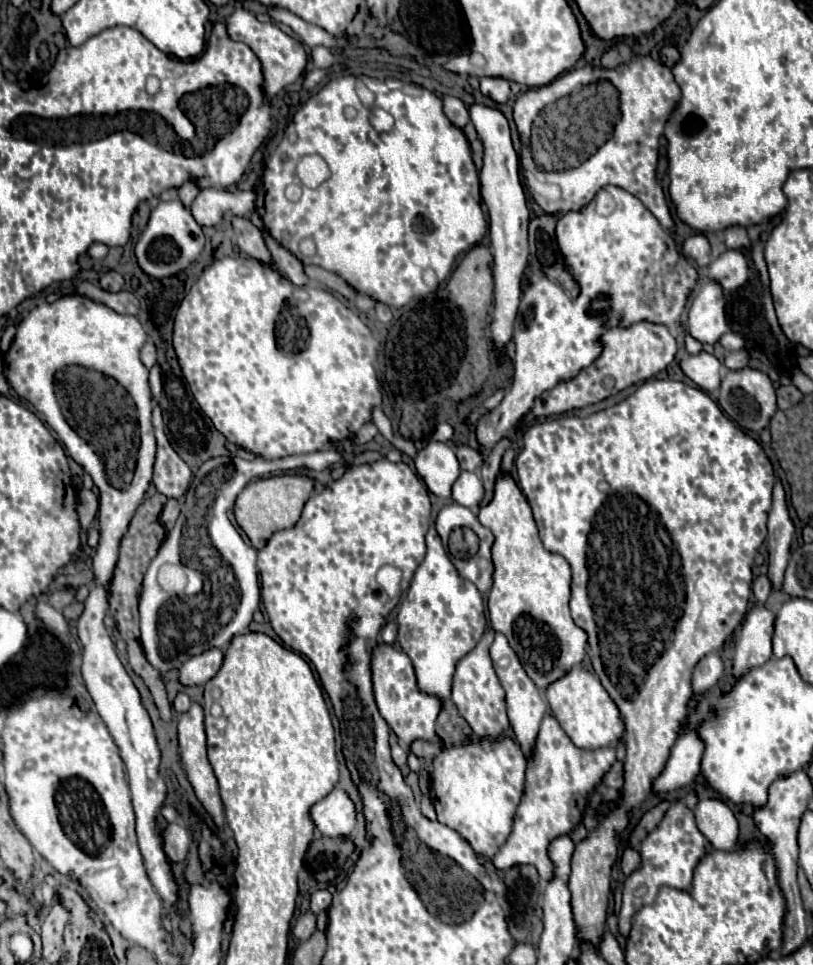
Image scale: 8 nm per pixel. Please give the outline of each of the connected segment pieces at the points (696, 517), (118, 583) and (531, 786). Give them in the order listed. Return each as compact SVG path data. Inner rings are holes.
M651 379L645 381L633 395L623 399L621 403L607 407L603 411L597 411L589 417L577 417L577 415L561 415L561 417L549 417L541 423L531 425L523 433L523 449L519 451L515 459L517 475L521 489L533 509L533 517L539 529L541 543L547 551L557 553L567 559L573 573L571 583L571 617L573 621L583 627L589 635L587 641L587 655L591 659L591 665L595 673L599 675L603 687L615 701L615 705L621 711L621 717L625 721L625 765L623 765L623 787L619 791L621 803L611 809L605 817L599 819L599 825L589 831L589 835L575 845L575 853L571 859L571 907L573 917L577 923L577 939L589 939L595 945L599 943L601 933L605 931L605 917L609 907L609 883L611 883L611 871L619 857L619 847L623 841L623 833L629 829L631 817L635 811L639 811L645 801L653 797L653 779L661 775L665 769L665 763L669 759L671 747L679 737L681 725L687 719L689 701L693 697L691 687L691 675L695 665L701 657L705 657L711 651L719 651L725 643L725 639L735 631L735 627L743 621L751 597L751 581L753 581L753 559L757 549L767 537L767 511L771 509L771 491L775 483L775 473L771 467L771 461L767 459L763 447L749 437L745 431L741 431L723 411L721 407L699 387L685 385L675 379Z
M157 493L155 497L151 499L145 499L143 505L139 505L131 525L129 525L129 531L125 535L125 539L121 541L121 551L119 551L119 563L115 567L115 575L113 575L113 581L111 581L111 591L109 591L109 601L111 601L111 613L117 621L117 629L121 633L121 637L125 639L127 643L127 653L129 653L129 665L131 669L143 677L145 685L149 687L151 695L153 695L153 701L157 705L157 711L161 715L161 719L165 723L171 721L171 703L167 699L167 691L165 691L165 683L163 683L163 677L161 673L145 659L143 651L141 651L141 643L139 643L139 611L137 611L137 603L139 603L139 591L141 591L141 583L143 583L143 575L149 567L149 563L153 561L153 555L157 555L157 551L161 549L161 543L165 539L165 529L163 525L159 523L159 513L165 505L167 497L163 497L161 493Z
M547 715L541 723L535 753L527 765L527 785L525 795L517 807L517 819L513 823L511 835L501 845L499 853L493 857L497 869L511 869L515 865L535 865L541 879L549 881L553 867L547 857L547 845L557 835L571 833L583 819L587 797L597 783L611 769L613 749L579 749L575 747L567 733L561 729L553 715Z

